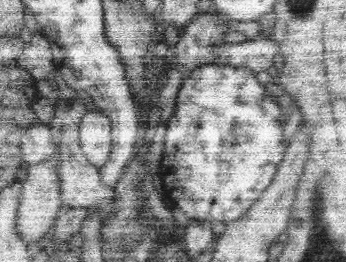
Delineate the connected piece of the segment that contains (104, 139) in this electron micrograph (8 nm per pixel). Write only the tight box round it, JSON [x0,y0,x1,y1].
[79,111,112,170]

